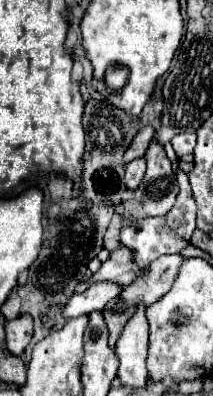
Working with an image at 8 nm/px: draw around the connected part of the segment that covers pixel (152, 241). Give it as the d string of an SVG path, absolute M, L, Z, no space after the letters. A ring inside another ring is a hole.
M182 170L176 172L176 180L180 184L180 198L176 200L176 206L162 218L144 218L144 222L136 222L136 226L124 226L122 228L122 244L130 246L136 254L136 262L148 270L148 264L156 260L162 254L178 254L184 246L188 246L190 236L196 228L196 202L190 192L190 182Z

